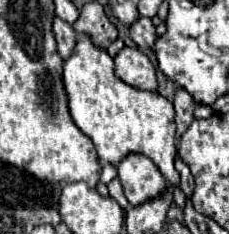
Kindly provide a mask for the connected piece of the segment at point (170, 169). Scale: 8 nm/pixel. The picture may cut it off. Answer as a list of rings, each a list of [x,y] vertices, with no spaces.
[[[79,36],[79,42],[75,46],[75,54],[69,60],[65,60],[63,82],[65,82],[65,90],[67,90],[67,98],[69,98],[69,112],[75,120],[75,124],[79,126],[79,130],[93,140],[99,160],[117,166],[127,154],[133,154],[133,152],[151,158],[155,162],[155,166],[161,170],[161,174],[165,176],[165,180],[169,182],[169,186],[173,188],[174,203],[183,208],[185,206],[185,194],[179,188],[179,172],[175,170],[175,158],[177,158],[175,130],[177,130],[177,124],[175,124],[173,102],[167,100],[165,96],[161,96],[159,92],[137,90],[137,88],[125,84],[123,80],[115,78],[113,58],[105,50],[91,46],[91,40],[87,36]]]

